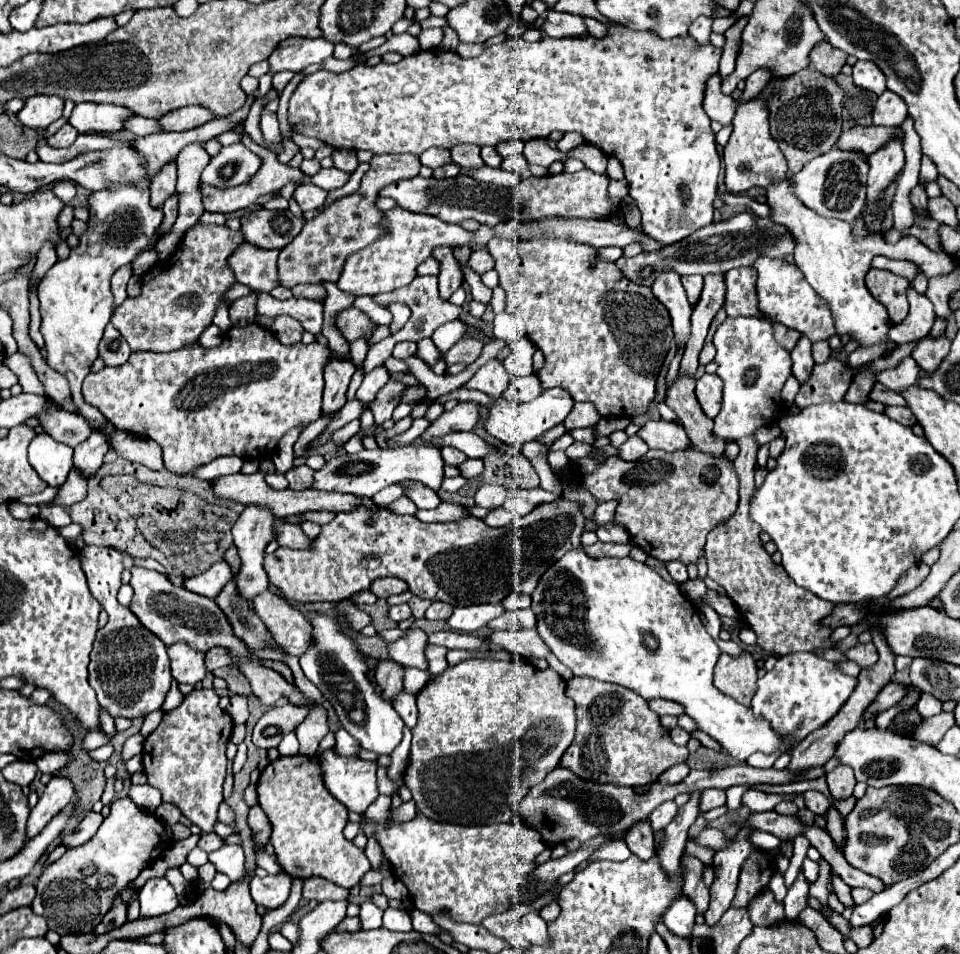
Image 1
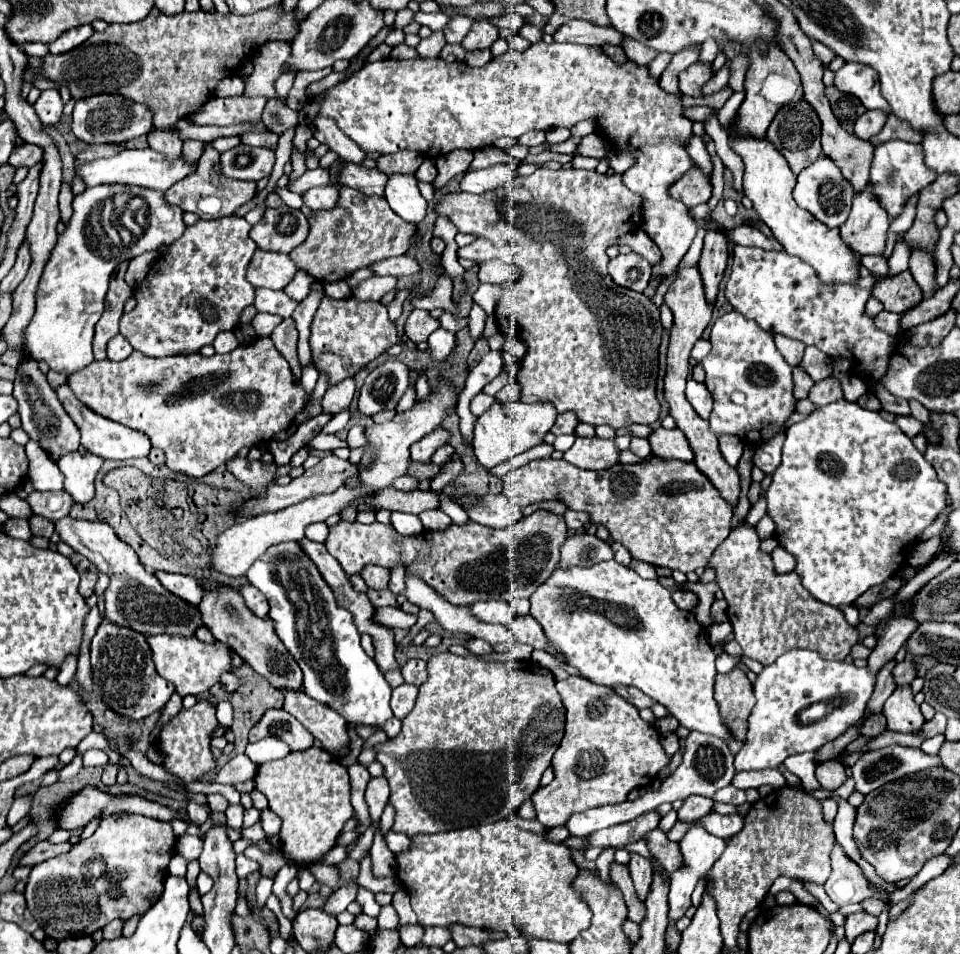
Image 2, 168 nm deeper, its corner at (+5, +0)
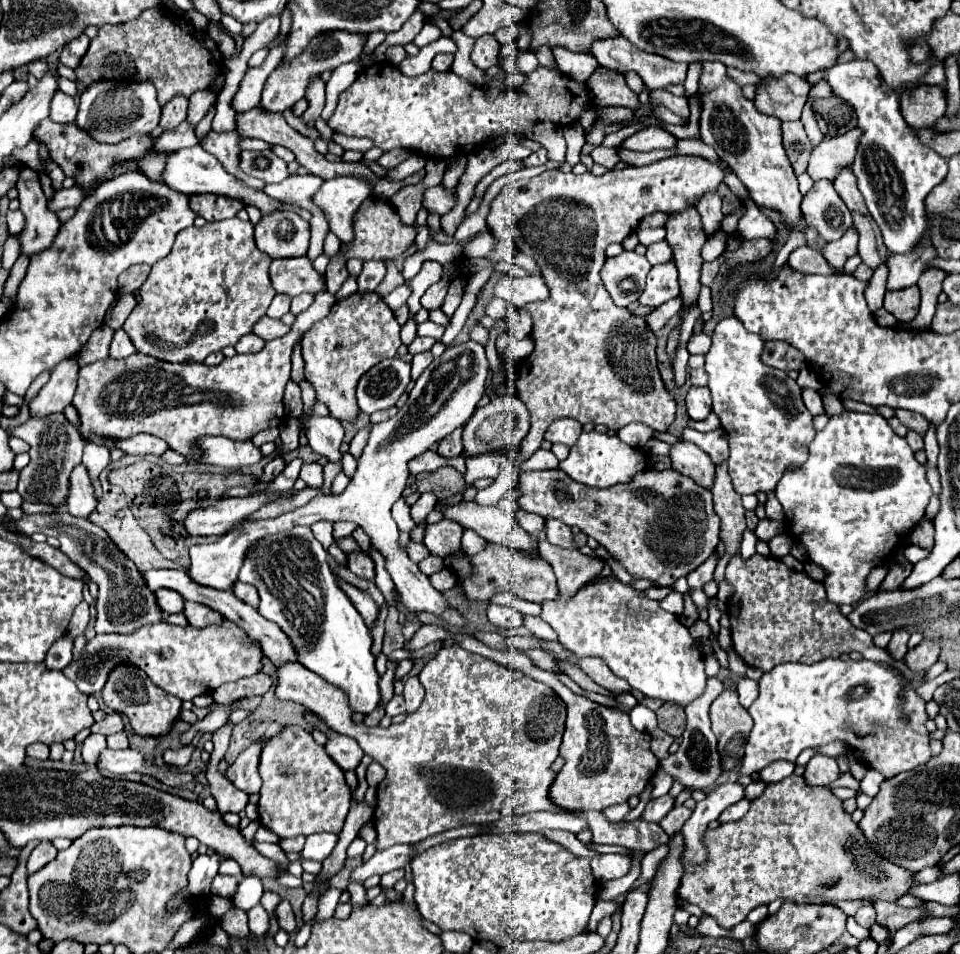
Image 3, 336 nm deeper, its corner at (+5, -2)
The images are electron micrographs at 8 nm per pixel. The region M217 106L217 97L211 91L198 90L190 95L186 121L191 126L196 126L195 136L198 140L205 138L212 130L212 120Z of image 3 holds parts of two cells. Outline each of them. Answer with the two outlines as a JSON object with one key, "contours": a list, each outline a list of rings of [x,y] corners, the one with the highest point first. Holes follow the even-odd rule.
{"contours":[[[[198,90],[190,95],[186,119],[188,124],[191,124],[191,126],[198,125],[198,122],[205,118],[206,113],[215,101],[217,101],[217,97],[208,90]]],[[[215,101],[213,106],[210,107],[208,113],[206,113],[205,118],[203,118],[198,125],[196,126],[195,136],[198,137],[198,140],[205,138],[207,133],[212,130],[212,120],[215,117],[215,110],[217,110],[218,101]]]]}

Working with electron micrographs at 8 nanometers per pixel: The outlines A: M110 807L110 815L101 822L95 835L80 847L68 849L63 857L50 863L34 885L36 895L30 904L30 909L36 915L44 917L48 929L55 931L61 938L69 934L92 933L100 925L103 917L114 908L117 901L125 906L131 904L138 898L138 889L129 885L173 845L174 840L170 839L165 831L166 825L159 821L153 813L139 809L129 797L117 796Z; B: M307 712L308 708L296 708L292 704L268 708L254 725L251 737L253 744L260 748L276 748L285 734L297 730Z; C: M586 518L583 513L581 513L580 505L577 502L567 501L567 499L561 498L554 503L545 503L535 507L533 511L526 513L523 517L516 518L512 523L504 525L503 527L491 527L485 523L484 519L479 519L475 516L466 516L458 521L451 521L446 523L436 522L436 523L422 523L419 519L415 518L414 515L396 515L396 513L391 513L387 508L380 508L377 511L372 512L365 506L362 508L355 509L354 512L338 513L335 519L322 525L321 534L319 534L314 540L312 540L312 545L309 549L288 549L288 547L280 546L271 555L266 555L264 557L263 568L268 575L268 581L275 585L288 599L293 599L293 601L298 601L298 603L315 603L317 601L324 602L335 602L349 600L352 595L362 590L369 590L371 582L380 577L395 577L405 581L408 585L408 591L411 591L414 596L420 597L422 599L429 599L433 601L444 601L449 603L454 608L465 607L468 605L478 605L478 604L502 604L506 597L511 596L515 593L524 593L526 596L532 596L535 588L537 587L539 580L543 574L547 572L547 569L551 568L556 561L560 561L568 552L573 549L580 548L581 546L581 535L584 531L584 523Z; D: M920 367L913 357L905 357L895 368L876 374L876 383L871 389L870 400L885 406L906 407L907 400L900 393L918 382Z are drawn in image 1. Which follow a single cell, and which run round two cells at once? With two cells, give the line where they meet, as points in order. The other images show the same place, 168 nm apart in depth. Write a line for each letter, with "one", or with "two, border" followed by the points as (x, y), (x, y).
A: one
B: one
C: one
D: two, border (876, 382), (882, 382), (899, 393)

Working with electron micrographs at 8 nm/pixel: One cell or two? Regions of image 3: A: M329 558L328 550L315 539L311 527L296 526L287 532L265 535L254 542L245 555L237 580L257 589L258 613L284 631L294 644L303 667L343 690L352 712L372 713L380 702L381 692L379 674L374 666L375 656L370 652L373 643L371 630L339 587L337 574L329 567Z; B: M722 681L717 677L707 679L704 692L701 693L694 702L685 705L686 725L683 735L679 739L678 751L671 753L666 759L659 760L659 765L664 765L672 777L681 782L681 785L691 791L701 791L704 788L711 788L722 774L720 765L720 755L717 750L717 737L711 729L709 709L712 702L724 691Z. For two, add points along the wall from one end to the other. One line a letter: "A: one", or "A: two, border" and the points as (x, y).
A: one
B: one

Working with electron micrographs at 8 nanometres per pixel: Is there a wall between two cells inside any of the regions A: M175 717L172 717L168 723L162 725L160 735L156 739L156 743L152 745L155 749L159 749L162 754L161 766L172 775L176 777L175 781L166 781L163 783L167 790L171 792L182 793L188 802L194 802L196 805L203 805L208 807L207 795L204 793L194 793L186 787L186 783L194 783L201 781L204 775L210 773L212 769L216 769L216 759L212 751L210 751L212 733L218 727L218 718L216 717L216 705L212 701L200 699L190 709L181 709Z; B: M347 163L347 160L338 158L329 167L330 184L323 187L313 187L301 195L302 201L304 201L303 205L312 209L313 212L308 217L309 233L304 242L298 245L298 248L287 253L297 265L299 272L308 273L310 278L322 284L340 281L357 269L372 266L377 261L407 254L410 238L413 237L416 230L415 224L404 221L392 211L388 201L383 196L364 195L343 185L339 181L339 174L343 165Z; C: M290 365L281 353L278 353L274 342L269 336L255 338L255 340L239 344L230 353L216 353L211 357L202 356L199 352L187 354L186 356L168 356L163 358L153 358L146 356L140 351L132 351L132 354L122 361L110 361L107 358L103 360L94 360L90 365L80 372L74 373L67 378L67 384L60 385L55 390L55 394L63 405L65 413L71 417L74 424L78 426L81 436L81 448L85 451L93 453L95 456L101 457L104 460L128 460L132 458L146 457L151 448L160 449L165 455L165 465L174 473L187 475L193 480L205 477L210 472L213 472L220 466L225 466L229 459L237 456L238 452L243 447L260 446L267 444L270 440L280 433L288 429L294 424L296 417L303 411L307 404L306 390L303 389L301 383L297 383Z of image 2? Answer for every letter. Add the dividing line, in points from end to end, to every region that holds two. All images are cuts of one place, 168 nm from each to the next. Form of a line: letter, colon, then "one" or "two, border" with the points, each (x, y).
A: one
B: two, border (330, 184), (338, 187), (336, 203), (330, 208), (319, 209), (313, 212)
C: two, border (67, 384), (73, 394), (90, 409), (105, 418), (143, 432), (152, 447)

